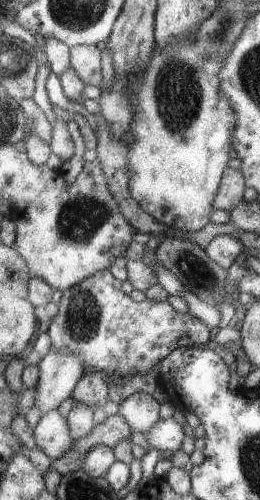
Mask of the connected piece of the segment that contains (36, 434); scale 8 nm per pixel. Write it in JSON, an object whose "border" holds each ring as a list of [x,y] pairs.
{"border":[[[57,409],[42,415],[33,430],[33,438],[35,438],[37,450],[49,456],[51,460],[61,458],[73,446],[67,419],[63,418]]]}

